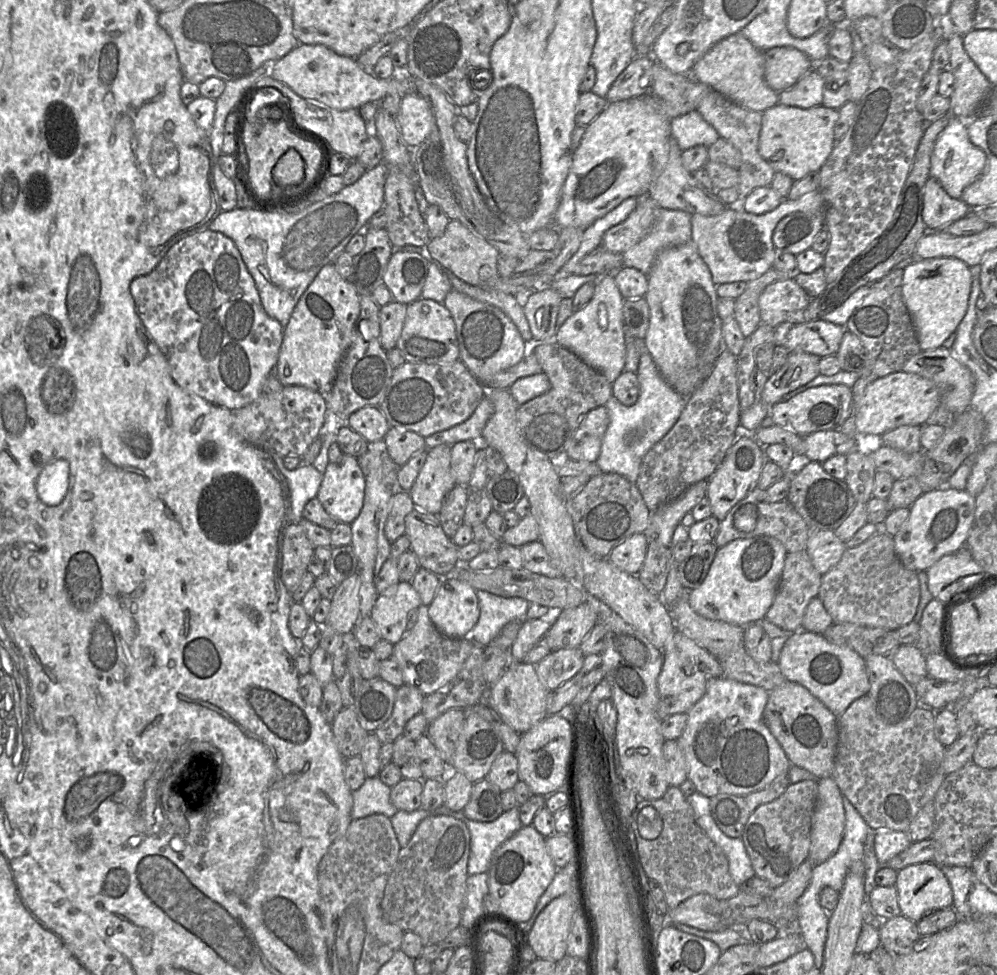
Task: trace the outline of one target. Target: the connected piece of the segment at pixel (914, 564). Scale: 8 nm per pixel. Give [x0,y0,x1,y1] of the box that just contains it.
[893,488,975,571]

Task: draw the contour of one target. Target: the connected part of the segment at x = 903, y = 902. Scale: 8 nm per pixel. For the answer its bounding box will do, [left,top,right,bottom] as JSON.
[895,862,953,922]

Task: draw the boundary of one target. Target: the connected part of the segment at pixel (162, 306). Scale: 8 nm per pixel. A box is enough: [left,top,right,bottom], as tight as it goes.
[130,228,284,411]

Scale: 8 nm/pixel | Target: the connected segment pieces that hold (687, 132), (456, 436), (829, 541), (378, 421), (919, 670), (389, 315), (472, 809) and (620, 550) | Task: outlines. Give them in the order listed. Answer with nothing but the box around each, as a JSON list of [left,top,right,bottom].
[[670,110,719,151],[426,391,494,449],[805,530,846,575],[346,406,390,443],[891,644,928,686],[380,301,407,351],[463,779,503,822],[607,533,647,575]]

